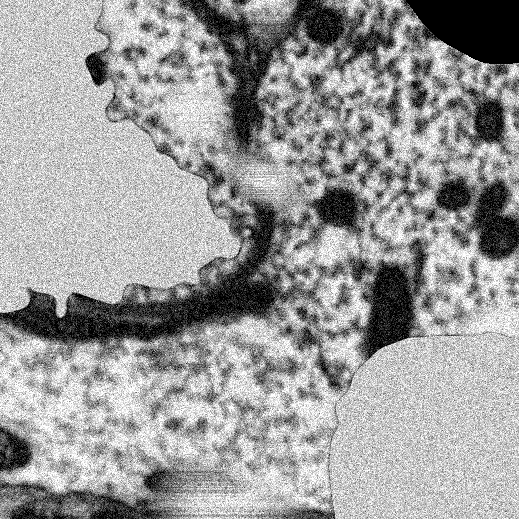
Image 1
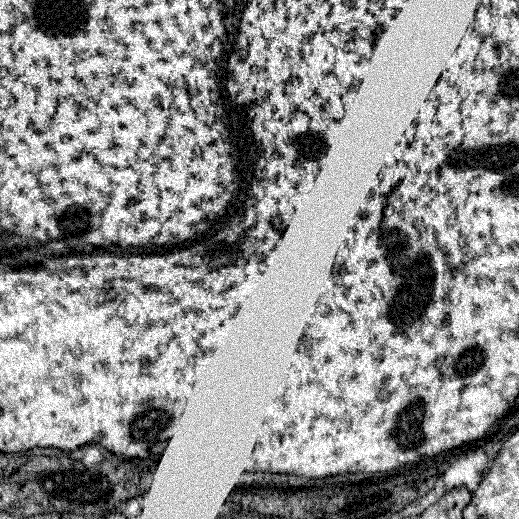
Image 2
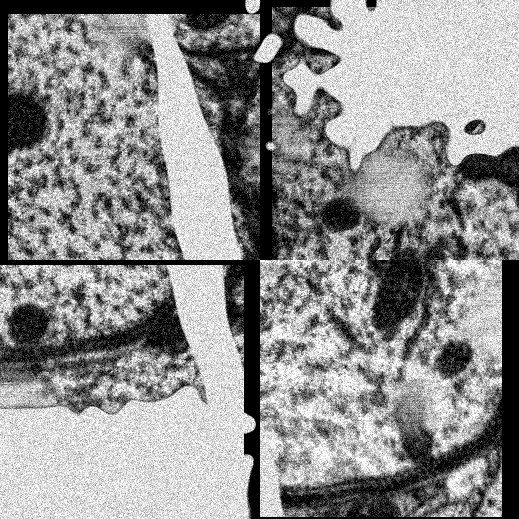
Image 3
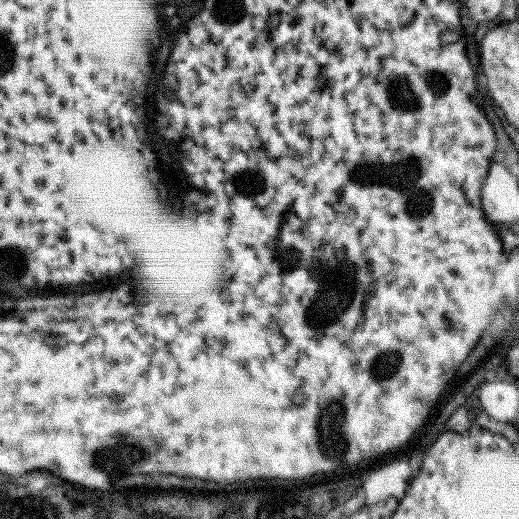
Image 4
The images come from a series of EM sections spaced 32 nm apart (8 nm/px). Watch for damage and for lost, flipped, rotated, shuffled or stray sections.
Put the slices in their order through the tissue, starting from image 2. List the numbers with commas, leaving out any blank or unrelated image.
2, 4, 3, 1

